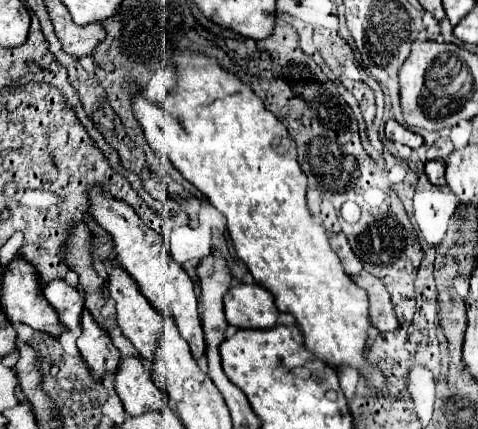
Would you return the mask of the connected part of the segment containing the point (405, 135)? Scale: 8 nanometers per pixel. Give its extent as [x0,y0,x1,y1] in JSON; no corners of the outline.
[385,120,423,150]

